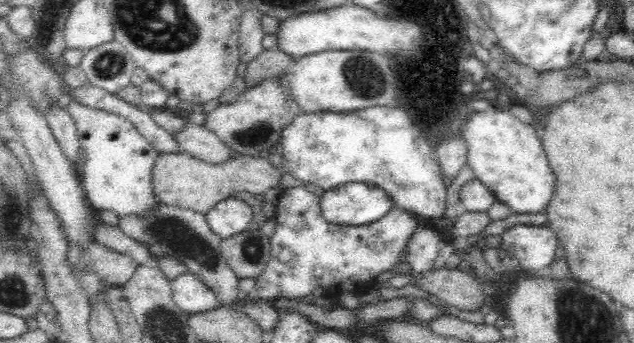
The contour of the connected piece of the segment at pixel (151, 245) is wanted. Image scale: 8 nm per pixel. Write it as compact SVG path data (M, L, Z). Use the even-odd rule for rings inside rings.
M157 201L143 215L118 216L117 225L127 237L145 245L156 259L169 256L185 264L187 271L203 280L215 292L222 305L229 306L241 295L237 290L237 276L222 254L220 245L223 239L211 231L204 214Z

